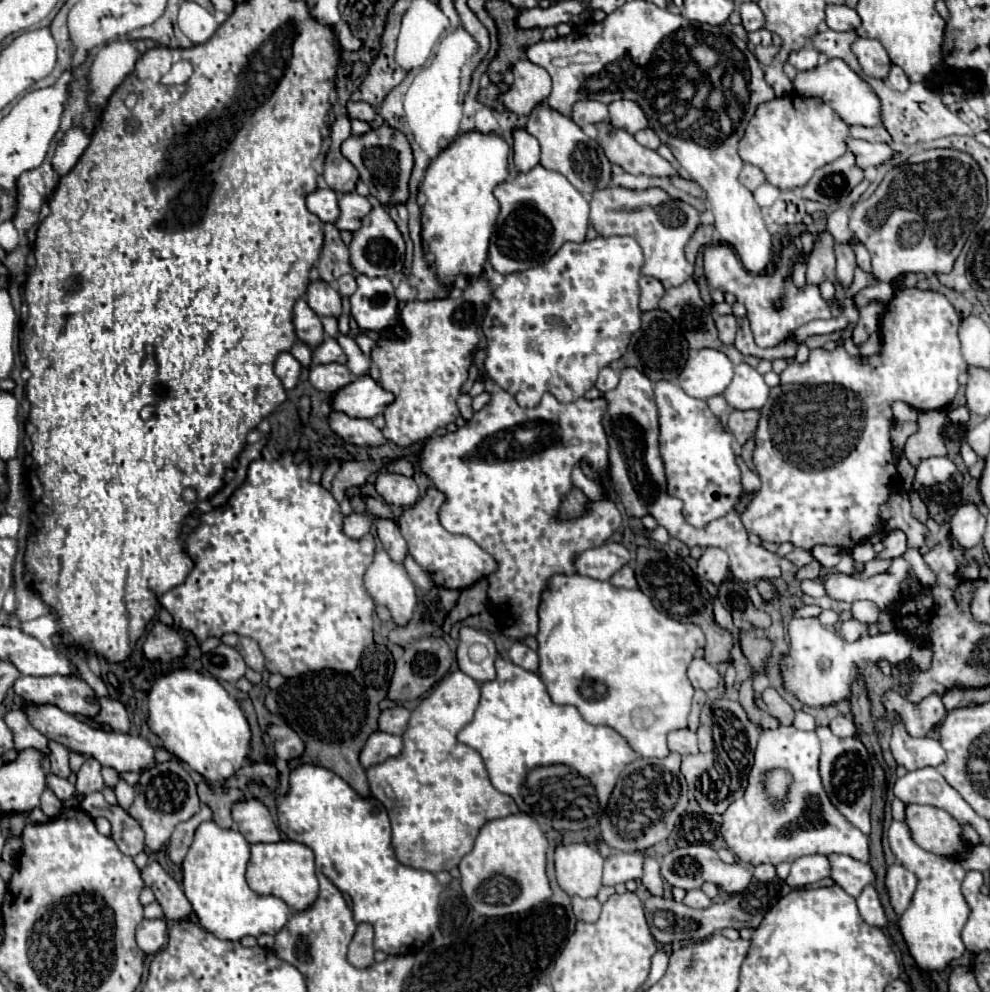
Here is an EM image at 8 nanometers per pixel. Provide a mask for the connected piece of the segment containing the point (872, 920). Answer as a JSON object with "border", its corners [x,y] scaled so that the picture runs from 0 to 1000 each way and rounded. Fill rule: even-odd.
{"border":[[[876,892],[872,896],[872,900],[866,904],[866,914],[868,914],[868,920],[872,922],[872,926],[878,932],[884,932],[884,934],[894,934],[896,932],[894,918],[890,914],[888,902],[886,902],[886,898],[884,898],[882,892]]]}

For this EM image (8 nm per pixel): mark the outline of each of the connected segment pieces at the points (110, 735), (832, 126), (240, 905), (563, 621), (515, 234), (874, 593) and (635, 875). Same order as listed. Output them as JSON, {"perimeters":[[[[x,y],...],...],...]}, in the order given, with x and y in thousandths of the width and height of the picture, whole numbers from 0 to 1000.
{"perimeters":[[[[25,709],[21,711],[21,715],[25,717],[29,729],[41,737],[45,743],[49,743],[52,747],[58,747],[62,751],[66,751],[70,757],[88,761],[88,763],[96,763],[102,771],[106,773],[114,773],[116,777],[124,779],[124,777],[144,777],[157,771],[157,755],[153,753],[151,747],[142,745],[142,743],[134,743],[128,739],[116,739],[116,737],[102,737],[102,735],[94,735],[88,729],[76,725],[74,721],[66,719],[64,715],[47,709],[47,711],[39,711],[39,709]]],[[[801,92],[765,108],[746,142],[746,156],[753,164],[765,166],[779,186],[803,191],[811,189],[827,168],[847,160],[856,152],[856,136],[858,126],[835,104],[825,98],[809,98]]],[[[207,828],[197,838],[197,846],[185,868],[185,898],[193,908],[201,930],[221,947],[241,949],[247,943],[262,945],[266,941],[282,941],[294,916],[282,904],[262,902],[252,896],[247,888],[247,874],[252,868],[252,850],[241,838],[223,836],[217,828]]],[[[583,578],[561,580],[548,596],[542,650],[544,680],[561,709],[581,711],[593,729],[619,733],[649,765],[670,765],[676,761],[674,739],[694,733],[702,699],[694,684],[694,672],[700,658],[712,652],[708,632],[666,618],[658,604],[645,594],[625,594],[615,586],[603,586]]],[[[540,166],[536,172],[522,174],[518,180],[504,184],[498,195],[506,205],[506,215],[494,247],[494,265],[500,273],[512,277],[542,269],[553,265],[569,245],[591,243],[595,205],[567,174]]],[[[904,564],[902,570],[884,582],[864,584],[856,578],[837,578],[831,586],[833,598],[839,604],[862,608],[866,604],[878,604],[886,608],[890,614],[898,614],[910,600],[910,586],[914,584],[918,568],[912,564]]],[[[623,860],[611,866],[609,874],[609,892],[623,892],[635,886],[647,886],[649,882],[649,860]]]]}

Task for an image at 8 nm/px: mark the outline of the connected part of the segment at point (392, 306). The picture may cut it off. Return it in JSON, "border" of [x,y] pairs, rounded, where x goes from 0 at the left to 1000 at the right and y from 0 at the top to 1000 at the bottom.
{"border":[[[361,277],[361,293],[353,299],[355,301],[355,318],[359,320],[361,328],[371,334],[399,334],[401,340],[407,340],[407,332],[401,326],[401,299],[397,287],[391,279],[369,279]]]}

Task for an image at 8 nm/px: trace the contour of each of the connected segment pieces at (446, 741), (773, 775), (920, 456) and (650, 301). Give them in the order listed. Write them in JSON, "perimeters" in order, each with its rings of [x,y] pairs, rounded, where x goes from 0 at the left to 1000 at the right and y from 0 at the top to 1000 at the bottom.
{"perimeters":[[[[464,674],[454,678],[415,717],[407,757],[371,775],[375,801],[387,809],[395,826],[399,862],[411,874],[435,880],[454,878],[476,858],[488,830],[524,818],[516,801],[496,791],[486,761],[462,747],[462,739],[478,725],[484,703],[486,695],[480,684]]],[[[783,775],[783,777],[777,777],[777,779],[775,779],[773,795],[775,795],[777,801],[783,805],[783,809],[791,809],[797,789],[799,789],[797,779],[795,779],[795,777],[789,777],[789,775]]],[[[953,412],[928,416],[928,434],[916,443],[912,453],[916,465],[922,471],[926,471],[936,461],[957,459],[957,453],[951,441],[951,430],[955,422],[957,422],[957,416]]],[[[647,279],[645,281],[645,311],[647,314],[658,314],[666,307],[672,291],[662,279]]]]}

